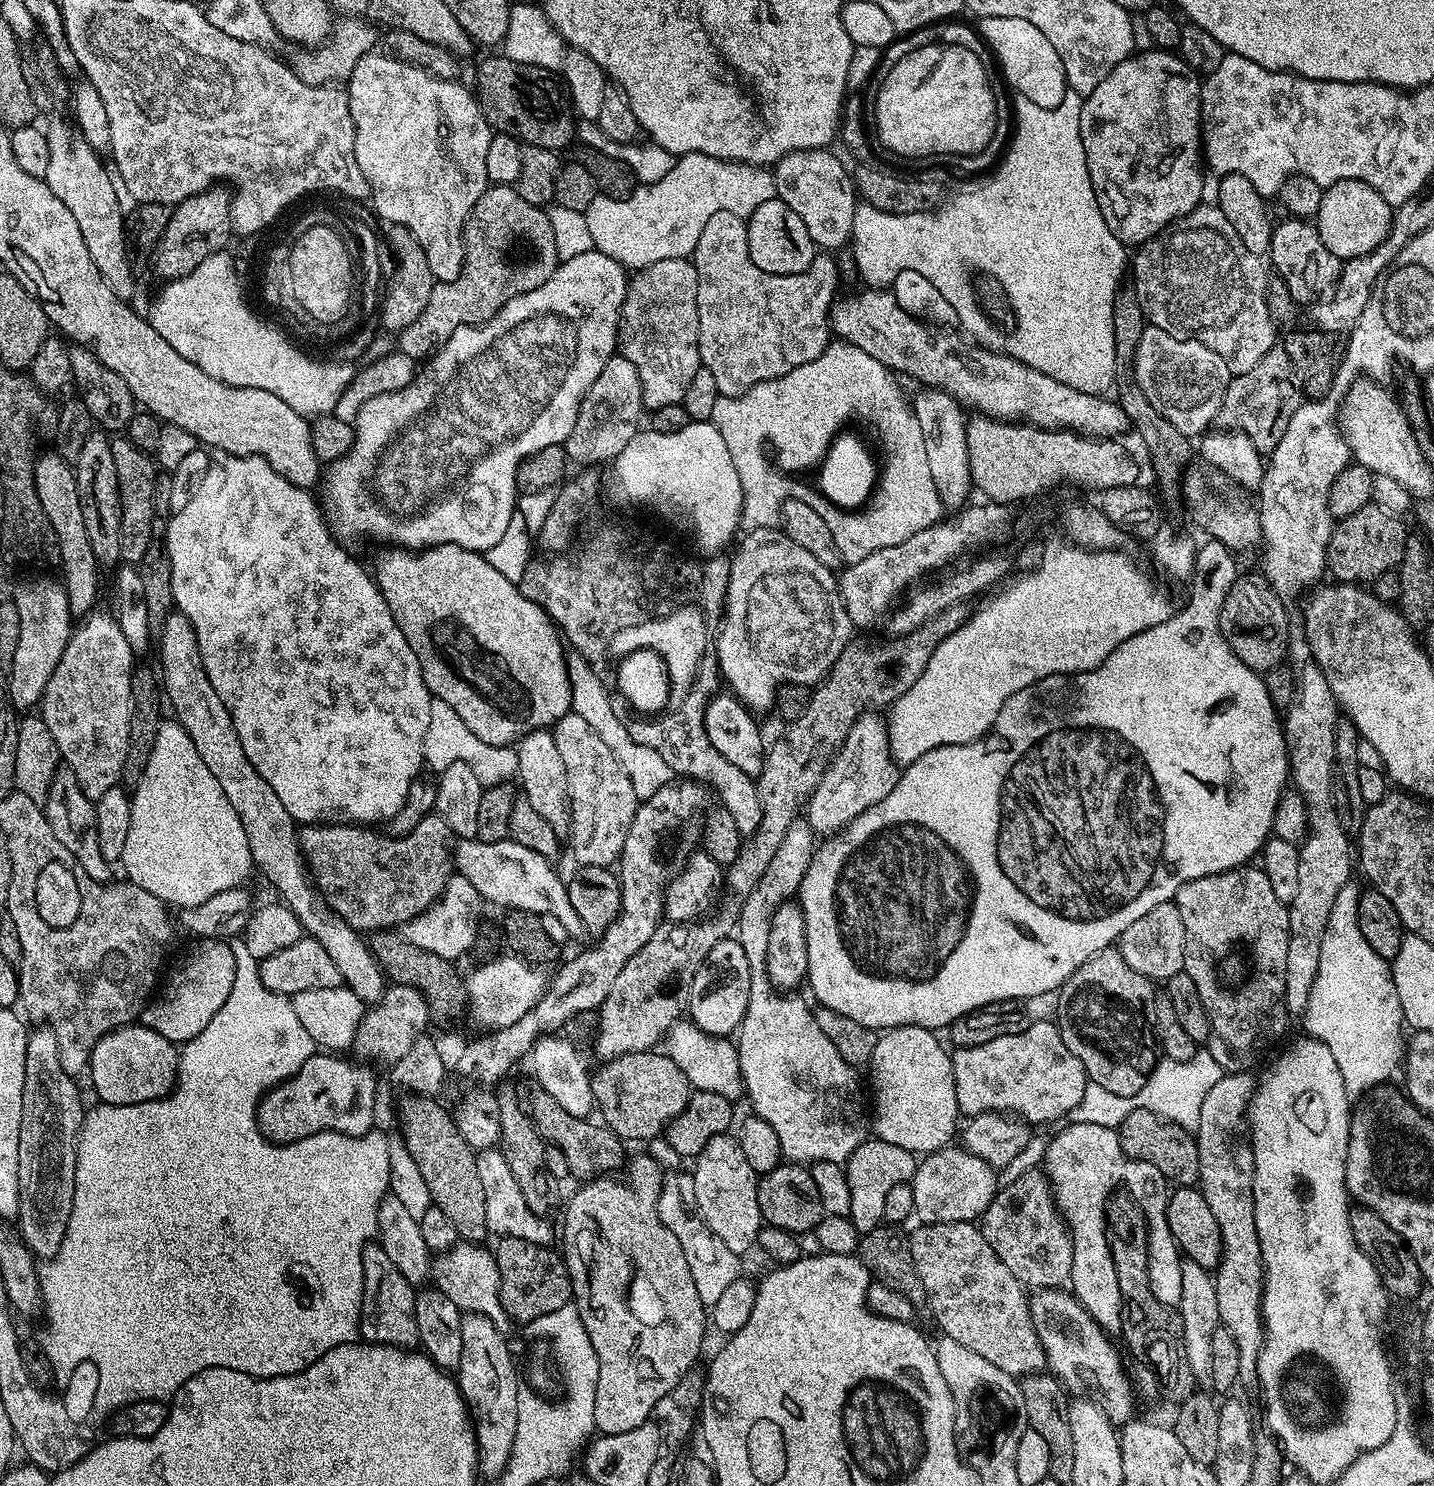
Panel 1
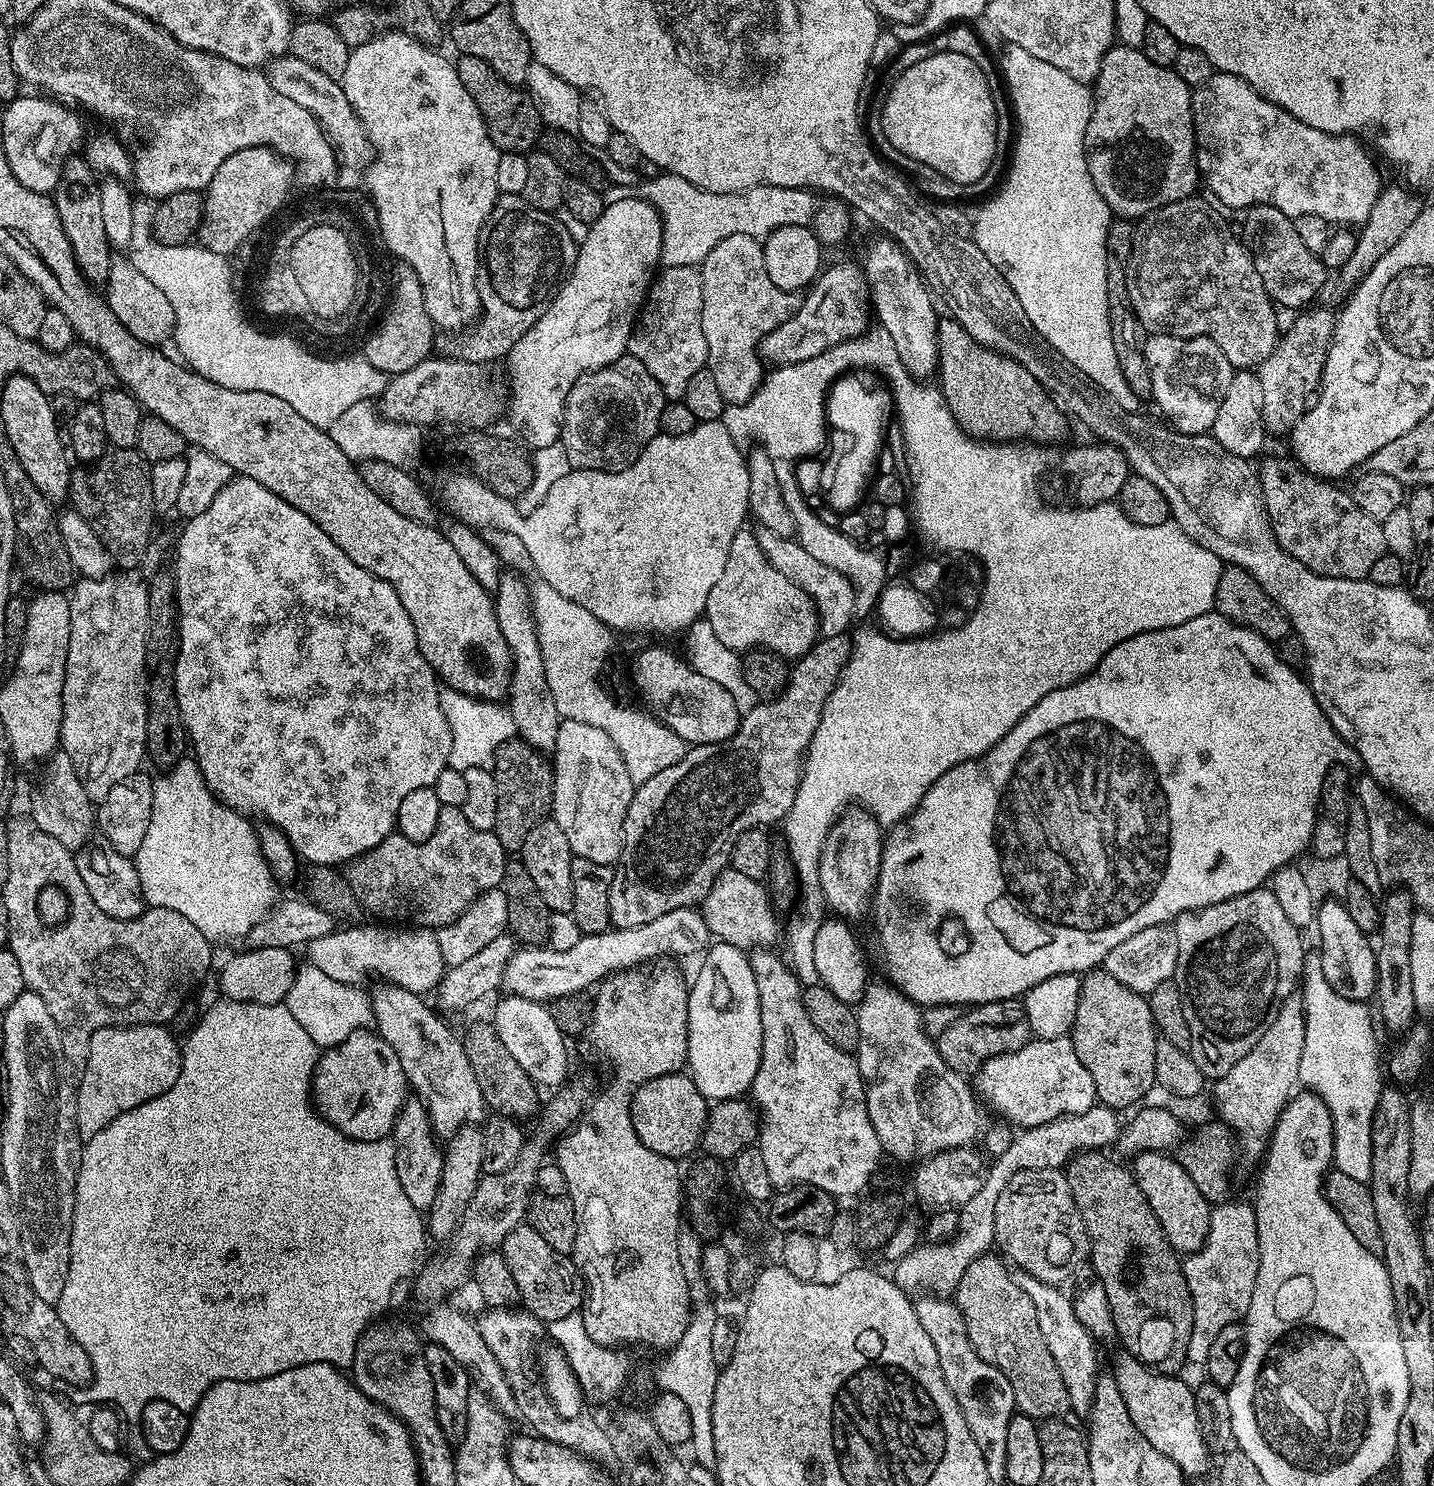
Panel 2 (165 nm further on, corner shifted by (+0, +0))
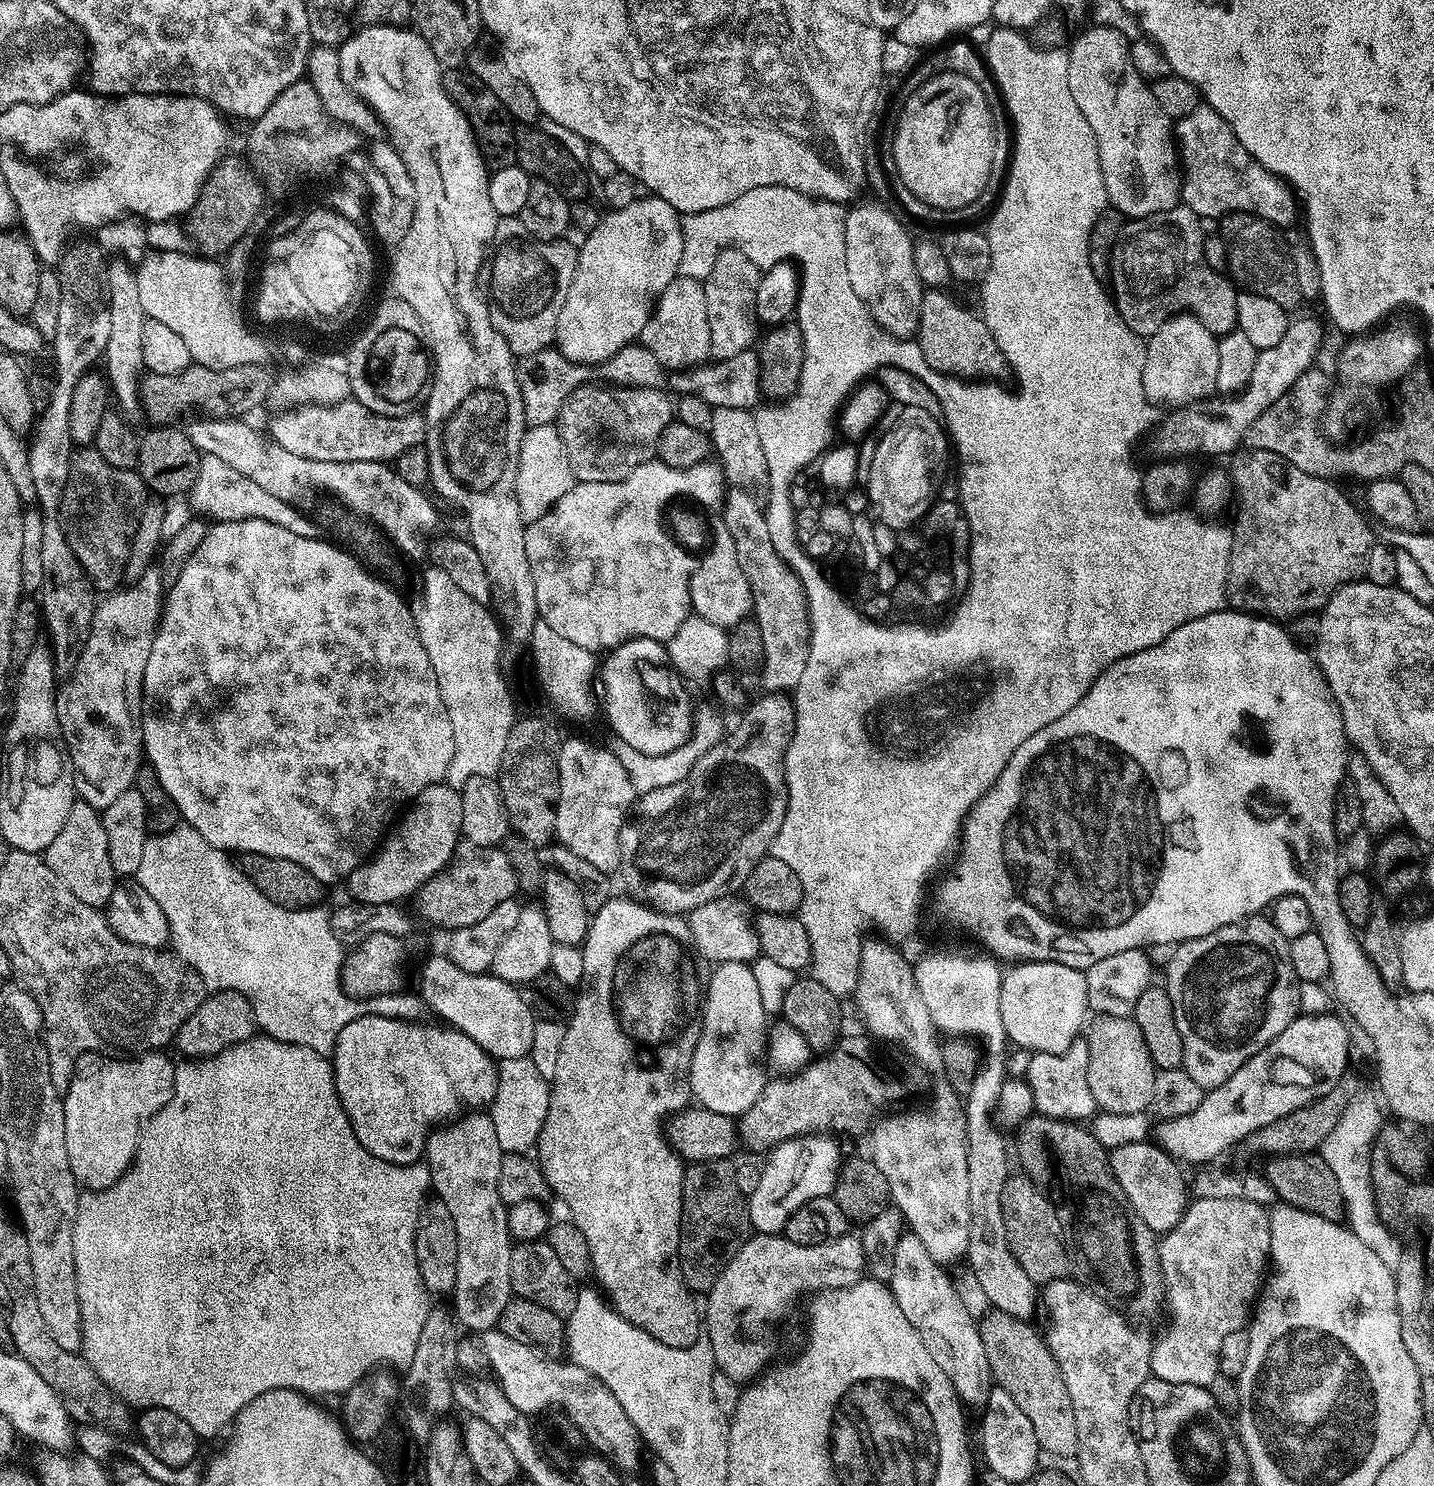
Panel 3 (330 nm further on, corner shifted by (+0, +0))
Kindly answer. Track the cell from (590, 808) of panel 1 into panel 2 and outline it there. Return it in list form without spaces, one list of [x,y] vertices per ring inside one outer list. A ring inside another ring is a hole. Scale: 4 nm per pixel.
[[[561,719],[550,763],[550,816],[558,822],[558,826],[562,826],[562,834],[566,834],[566,842],[570,842],[572,855],[590,858],[590,862],[615,865],[624,845],[624,819],[634,791],[622,754],[618,754],[614,742],[610,742],[598,726]]]

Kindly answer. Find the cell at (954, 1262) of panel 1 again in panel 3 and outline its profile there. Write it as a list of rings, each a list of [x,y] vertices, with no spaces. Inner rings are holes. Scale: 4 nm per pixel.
[[[988,1310],[984,1317],[979,1317],[978,1325],[982,1346],[986,1346],[986,1358],[990,1362],[992,1379],[1014,1403],[1020,1407],[1022,1414],[1030,1418],[1034,1434],[1041,1449],[1052,1456],[1076,1455],[1078,1430],[1074,1422],[1074,1410],[1070,1402],[1070,1390],[1062,1378],[1062,1370],[1054,1358],[1048,1341],[1031,1327],[1029,1321],[1019,1316],[1011,1316],[999,1310]]]

